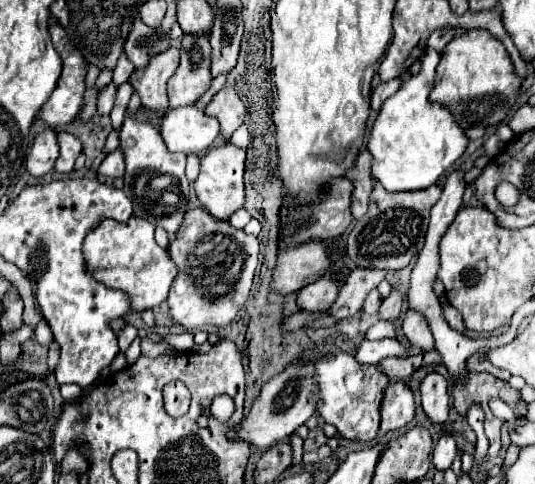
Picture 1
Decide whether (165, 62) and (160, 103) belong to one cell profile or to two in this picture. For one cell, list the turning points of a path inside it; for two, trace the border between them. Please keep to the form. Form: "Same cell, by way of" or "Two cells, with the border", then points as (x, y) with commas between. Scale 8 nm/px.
Same cell, by way of (154, 74)

